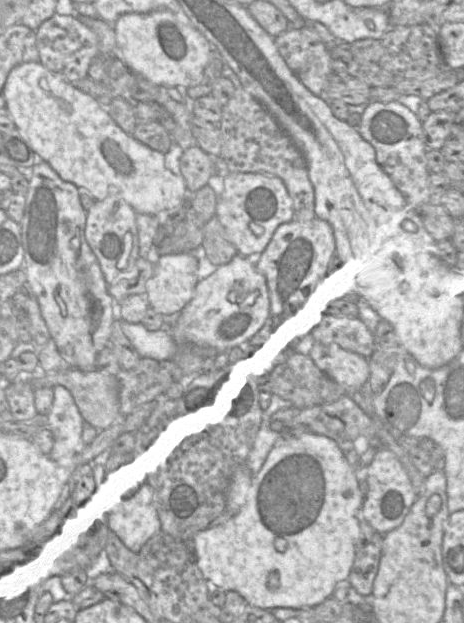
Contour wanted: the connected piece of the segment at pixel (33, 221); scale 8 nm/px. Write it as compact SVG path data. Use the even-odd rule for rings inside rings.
M37 160L32 169L32 177L25 196L25 212L19 223L24 249L23 270L27 283L39 303L51 338L55 341L63 358L73 368L92 371L95 370L99 353L110 346L112 324L114 320L120 318L120 304L108 292L109 286L98 259L85 239L87 214L81 205L78 188L70 182L63 181L43 160Z

